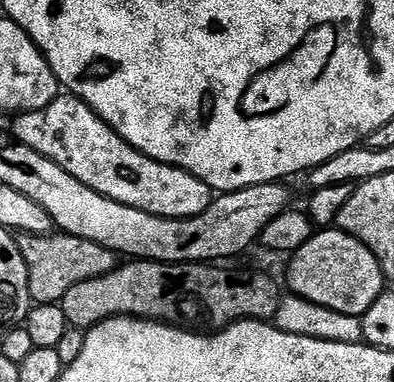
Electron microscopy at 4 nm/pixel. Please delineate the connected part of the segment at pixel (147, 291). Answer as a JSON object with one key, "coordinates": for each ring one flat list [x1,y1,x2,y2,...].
{"coordinates":[[132,260,120,263,101,278,89,278,89,282,77,282,61,301,65,318,72,328,96,328,101,322,115,316,134,316,141,320,158,320,184,330,218,330,228,328,239,320,274,321,281,299,279,284,263,272,238,272,231,266,216,266,211,262,202,264,162,264,156,260]]}

